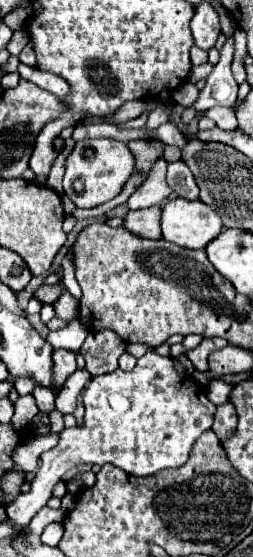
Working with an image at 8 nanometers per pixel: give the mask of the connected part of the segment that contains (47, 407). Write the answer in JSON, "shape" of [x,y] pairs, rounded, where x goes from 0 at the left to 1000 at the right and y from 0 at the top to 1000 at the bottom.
{"shape":[[[162,691],[130,698],[130,709],[138,709],[138,720],[146,720],[146,731],[154,738],[170,741],[194,741],[217,734],[217,706],[202,698],[170,698]]]}

